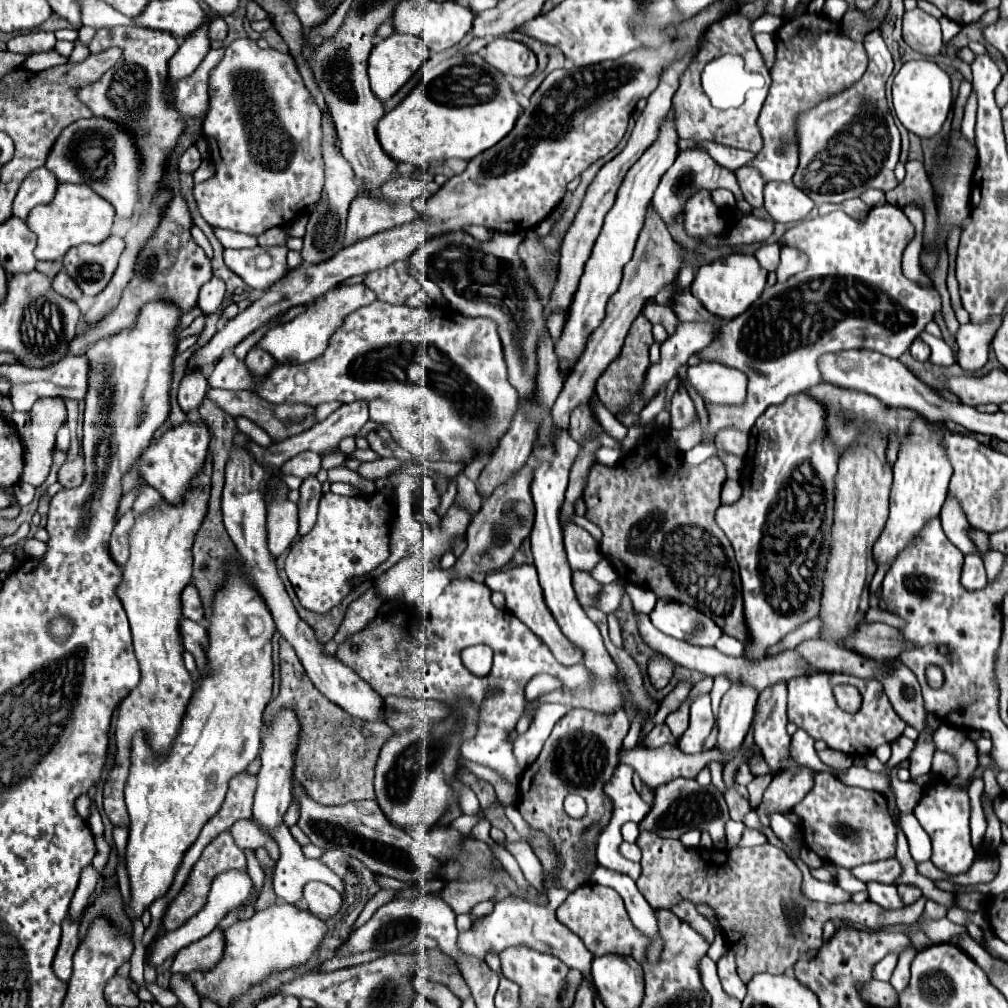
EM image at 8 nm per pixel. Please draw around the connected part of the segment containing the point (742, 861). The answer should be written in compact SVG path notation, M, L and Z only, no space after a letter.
M648 831L640 833L640 837L636 839L636 845L638 845L640 851L642 851L642 875L640 875L640 879L636 881L636 885L638 885L640 893L646 897L646 901L648 901L652 907L660 907L660 909L670 909L670 907L672 907L676 901L680 901L680 899L690 899L692 903L708 903L710 907L714 907L716 913L718 913L718 921L720 921L720 925L722 925L722 931L724 931L726 939L730 941L732 947L736 947L738 975L740 975L740 979L742 979L744 983L748 983L748 981L750 981L754 975L758 975L758 973L784 973L784 971L786 971L788 967L792 967L808 949L818 949L818 947L824 943L824 941L822 941L822 927L824 927L824 923L826 923L828 919L850 919L850 921L862 923L862 925L872 927L872 929L882 927L882 925L894 925L894 923L914 923L914 921L918 921L918 917L922 915L924 905L926 905L926 901L928 901L928 899L922 895L916 903L912 903L912 905L908 905L908 907L902 907L902 909L890 909L890 911L888 911L888 909L882 909L880 905L876 905L876 903L872 903L872 901L866 901L866 903L862 903L862 905L856 905L856 903L852 903L852 901L848 901L848 903L834 903L834 905L808 901L808 899L804 899L802 893L800 893L802 871L796 867L796 863L794 863L783 850L782 853L779 853L778 848L778 853L774 853L774 847L760 847L762 853L738 853L738 855L720 855L718 851L702 851L702 849L688 851L688 849L682 847L680 841L676 841L676 839L662 839L662 837L658 837L656 833L648 833Z

